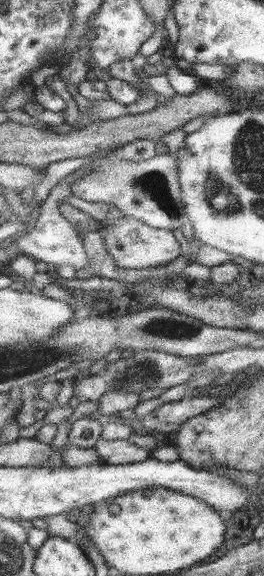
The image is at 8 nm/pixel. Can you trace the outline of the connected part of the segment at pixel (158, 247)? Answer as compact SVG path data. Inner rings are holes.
M139 219L127 220L110 227L110 237L102 237L105 248L112 254L117 265L125 269L148 269L164 266L182 255L180 243L172 230L158 229Z

